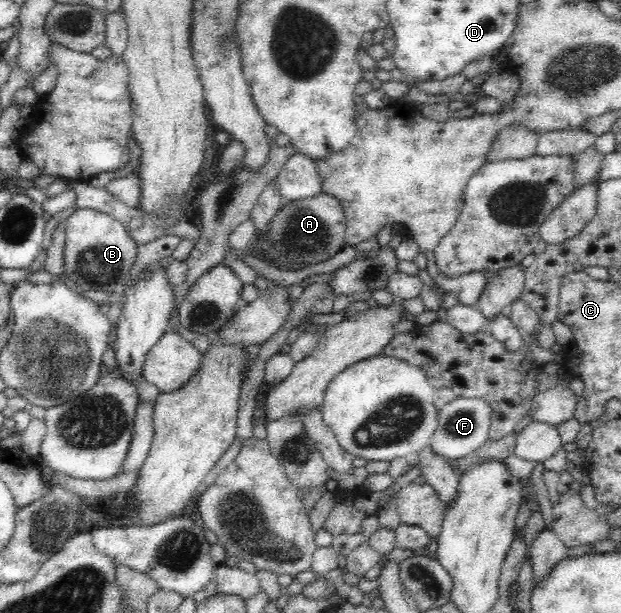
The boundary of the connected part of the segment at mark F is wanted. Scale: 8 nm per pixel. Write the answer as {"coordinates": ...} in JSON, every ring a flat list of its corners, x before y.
{"coordinates":[[455,396,438,410,438,425,431,435,432,450,440,456,448,458,465,458,475,453,479,446,483,446,488,439,491,426,491,409,486,400,482,398,461,398]]}

